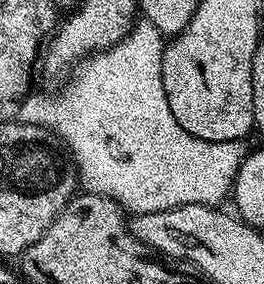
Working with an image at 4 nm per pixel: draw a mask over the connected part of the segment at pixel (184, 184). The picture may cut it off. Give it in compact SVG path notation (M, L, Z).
M142 18L134 22L132 29L114 47L76 64L58 95L34 94L16 108L16 118L20 122L46 127L59 136L69 148L80 186L88 194L111 197L111 201L133 215L155 213L179 205L215 207L224 204L224 199L230 198L241 162L247 154L242 140L203 141L187 133L187 129L175 121L175 113L171 113L171 105L167 105L167 93L163 93L161 76L166 42L166 36L155 29L153 22Z

